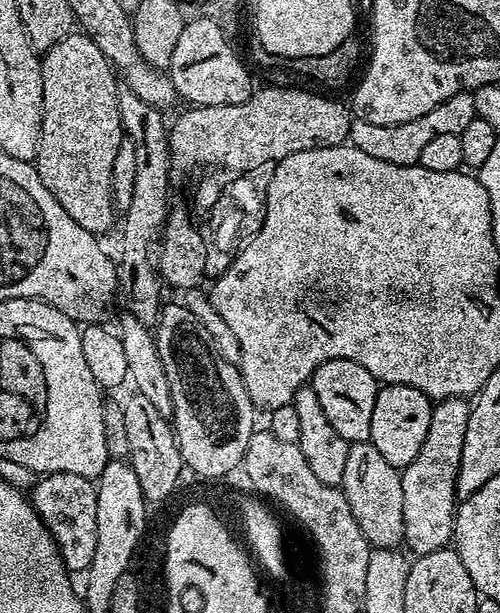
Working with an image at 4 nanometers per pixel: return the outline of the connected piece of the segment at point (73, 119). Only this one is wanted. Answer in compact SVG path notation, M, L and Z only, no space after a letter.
M73 31L71 36L62 38L53 48L43 53L40 62L42 74L42 98L44 113L38 138L38 150L34 161L42 186L58 198L58 206L86 230L103 234L118 216L112 206L112 183L110 170L114 170L114 157L118 146L126 139L122 118L118 114L118 77L112 70L112 63L98 50L96 43L85 36L83 31Z

